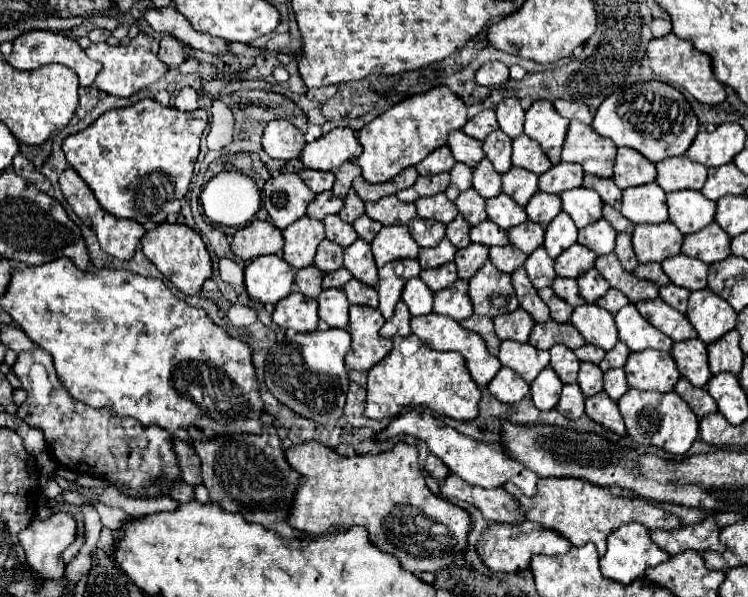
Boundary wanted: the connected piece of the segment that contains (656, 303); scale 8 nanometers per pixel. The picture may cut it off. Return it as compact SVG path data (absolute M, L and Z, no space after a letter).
M660 298L656 300L644 300L636 304L638 312L660 332L664 332L668 338L672 338L674 342L680 340L690 340L696 338L696 330L692 328L692 324L688 322L688 318L684 314L680 314L678 310L670 308L666 302L662 302Z

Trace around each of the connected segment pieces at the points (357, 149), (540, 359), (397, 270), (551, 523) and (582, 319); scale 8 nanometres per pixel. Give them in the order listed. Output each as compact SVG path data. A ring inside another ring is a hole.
M346 126L330 130L318 140L306 144L304 150L300 152L300 160L304 168L336 172L344 162L348 162L350 158L358 158L360 154L362 146L354 136L354 132Z
M506 340L500 346L498 360L502 366L512 368L516 374L520 374L528 384L548 366L548 352L538 350L530 344L520 344L514 340Z
M410 258L390 262L378 270L378 276L380 276L380 284L378 284L380 306L378 306L378 310L382 312L382 316L386 320L390 320L390 316L392 316L396 302L400 300L404 284L412 276L418 276L418 274L420 274L420 264L418 264L418 260L410 260Z
M542 478L538 482L538 494L534 498L524 496L514 484L504 486L512 496L518 498L522 510L526 512L526 518L532 522L538 522L540 526L548 530L560 532L564 538L568 538L574 546L584 546L588 542L596 544L598 554L602 556L606 552L606 538L616 532L626 522L640 522L648 530L674 530L680 528L680 518L676 514L670 514L656 504L650 504L642 498L628 498L628 496L614 496L604 486L594 486L580 478Z
M582 304L574 308L570 322L588 344L594 344L602 350L610 350L618 342L614 316L596 304Z

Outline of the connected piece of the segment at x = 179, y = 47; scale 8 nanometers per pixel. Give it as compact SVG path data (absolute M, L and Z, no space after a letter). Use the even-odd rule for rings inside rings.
M164 36L160 40L160 52L158 58L168 66L168 68L178 68L184 60L186 60L186 46L172 38L172 36Z

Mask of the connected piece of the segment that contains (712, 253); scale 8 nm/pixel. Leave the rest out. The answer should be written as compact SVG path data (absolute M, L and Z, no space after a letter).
M712 222L706 228L684 236L682 254L698 258L706 264L720 262L730 256L730 236L716 222Z

